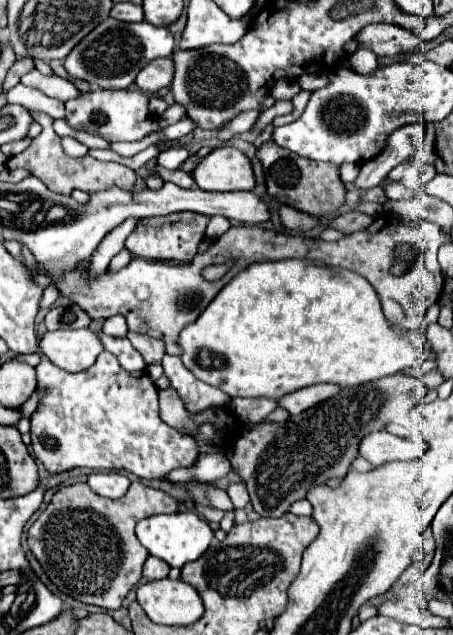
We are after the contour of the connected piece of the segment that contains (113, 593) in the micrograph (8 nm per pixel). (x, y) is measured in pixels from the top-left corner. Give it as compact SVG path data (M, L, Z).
M132 481L128 493L120 499L108 499L94 493L86 483L74 485L58 485L58 491L50 499L48 507L40 513L34 525L28 531L28 547L32 555L40 561L48 579L66 595L74 597L80 603L98 605L104 609L118 609L128 595L128 591L140 581L142 565L148 559L146 547L140 545L134 527L140 519L150 517L154 513L176 513L180 501L162 489L154 489L144 485L142 481Z

